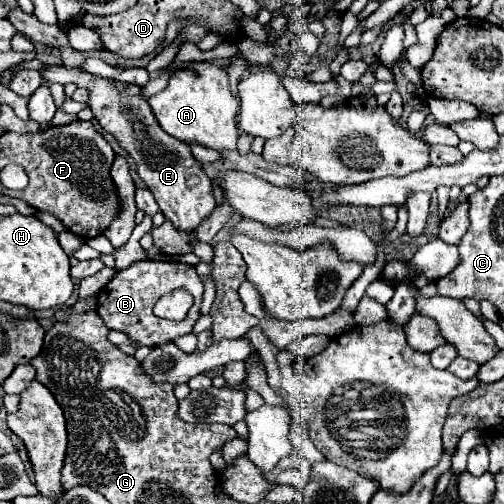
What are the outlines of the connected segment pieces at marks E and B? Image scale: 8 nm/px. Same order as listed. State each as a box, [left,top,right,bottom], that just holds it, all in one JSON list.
[[39,66,217,234],[97,260,203,346]]

